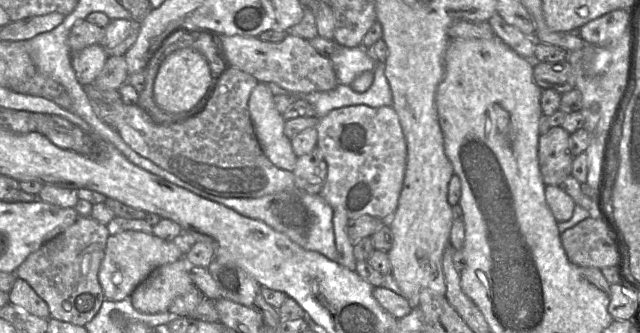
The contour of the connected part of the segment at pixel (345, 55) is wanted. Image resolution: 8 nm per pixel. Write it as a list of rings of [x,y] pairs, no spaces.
[[[337,46],[330,55],[339,84],[350,85],[364,71],[374,71],[377,60],[364,46]]]

